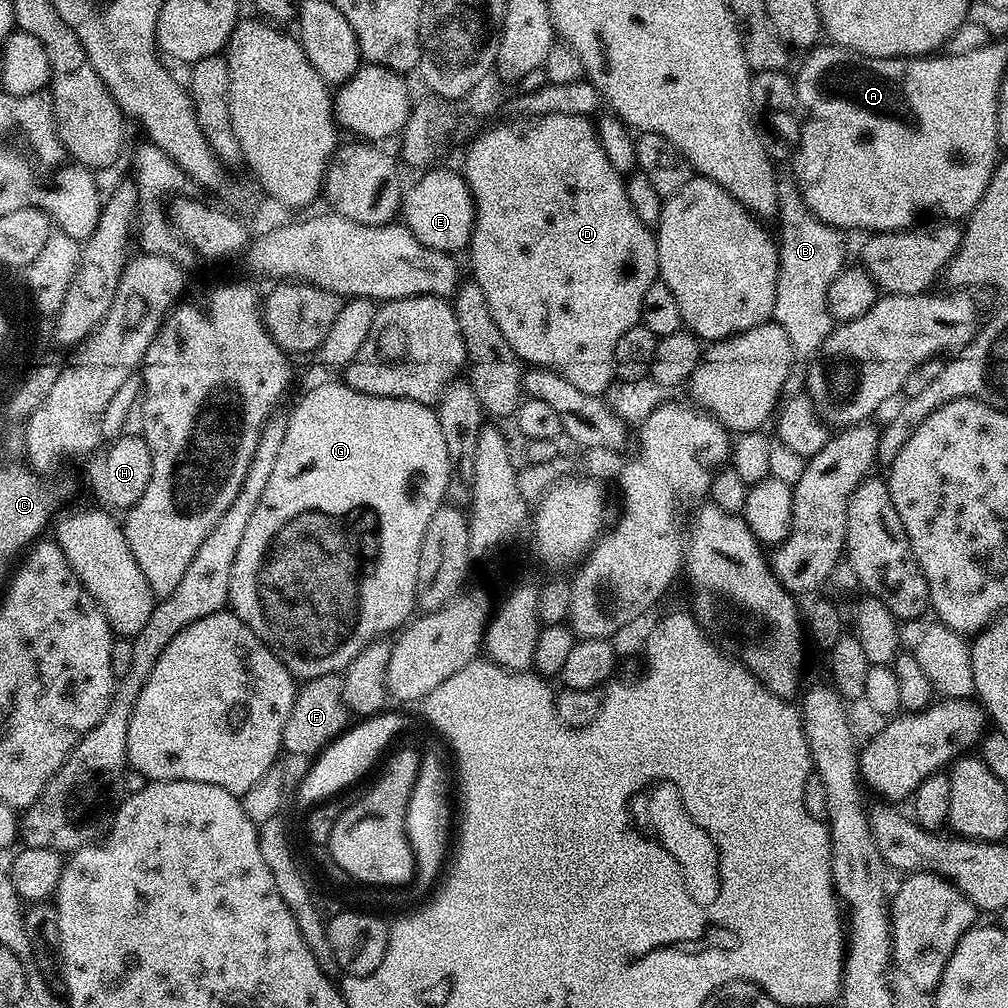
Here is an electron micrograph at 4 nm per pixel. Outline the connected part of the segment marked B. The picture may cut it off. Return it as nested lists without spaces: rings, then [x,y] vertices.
[[[781,175],[776,185],[779,203],[776,220],[780,222],[777,249],[779,274],[771,317],[774,323],[786,331],[795,353],[802,356],[819,351],[834,327],[826,294],[829,292],[830,283],[834,282],[834,278],[846,266],[845,235],[839,229],[821,222],[809,210],[793,177]]]

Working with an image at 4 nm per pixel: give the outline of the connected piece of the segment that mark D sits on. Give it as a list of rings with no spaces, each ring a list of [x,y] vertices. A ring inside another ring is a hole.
[[[550,114],[549,116],[538,116],[535,118],[524,118],[519,121],[521,124],[500,124],[497,128],[488,128],[472,145],[468,148],[468,153],[464,156],[464,168],[462,167],[462,175],[468,188],[472,191],[472,200],[476,203],[476,226],[472,230],[472,243],[470,245],[470,253],[472,252],[472,272],[474,282],[478,286],[482,286],[482,294],[486,294],[486,302],[490,306],[490,314],[494,314],[494,322],[498,322],[498,330],[502,330],[502,334],[506,338],[506,342],[510,342],[510,346],[520,357],[525,365],[535,366],[538,368],[549,368],[558,374],[562,374],[562,378],[566,378],[566,382],[570,382],[574,386],[578,386],[578,390],[582,390],[586,394],[594,394],[595,396],[604,396],[607,388],[613,387],[616,380],[616,367],[614,366],[614,346],[618,346],[618,338],[622,338],[622,334],[626,334],[626,330],[630,330],[635,324],[640,323],[640,311],[642,310],[642,298],[646,298],[646,290],[650,290],[650,286],[657,283],[660,267],[658,266],[658,250],[656,249],[656,237],[653,229],[642,222],[642,218],[638,218],[638,214],[634,210],[634,206],[630,206],[630,198],[626,198],[626,186],[624,185],[625,177],[618,171],[614,170],[614,166],[610,166],[610,158],[606,158],[606,154],[602,150],[602,146],[598,142],[598,134],[596,133],[596,125],[589,117],[575,116],[574,114]]]

